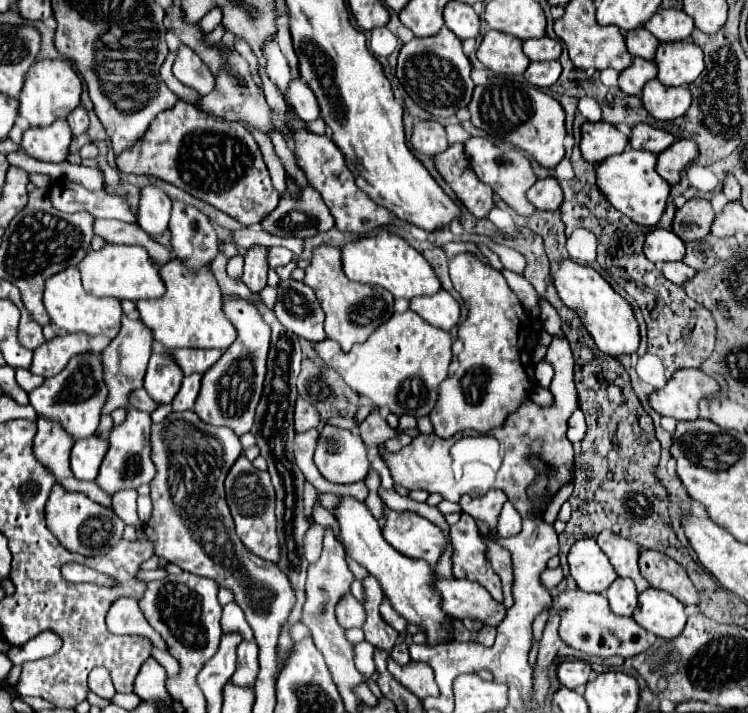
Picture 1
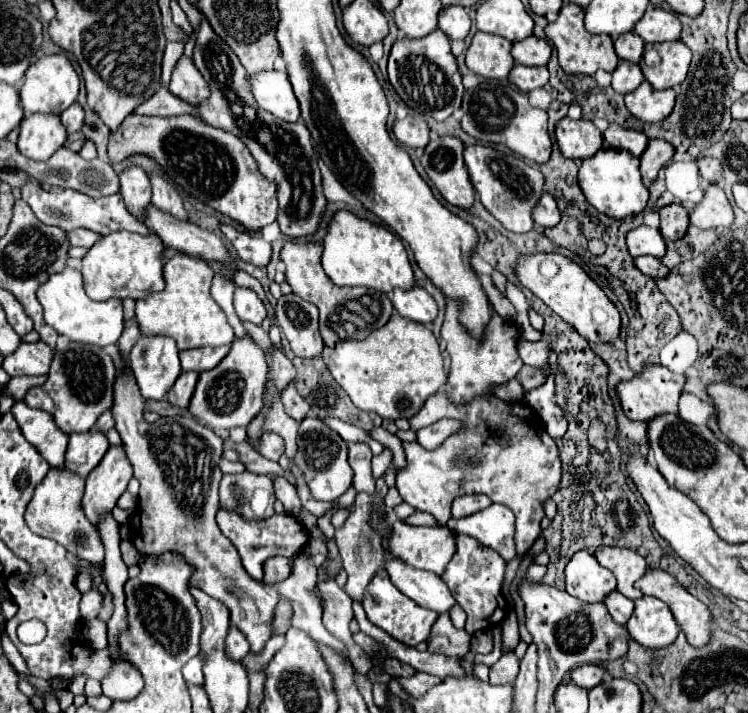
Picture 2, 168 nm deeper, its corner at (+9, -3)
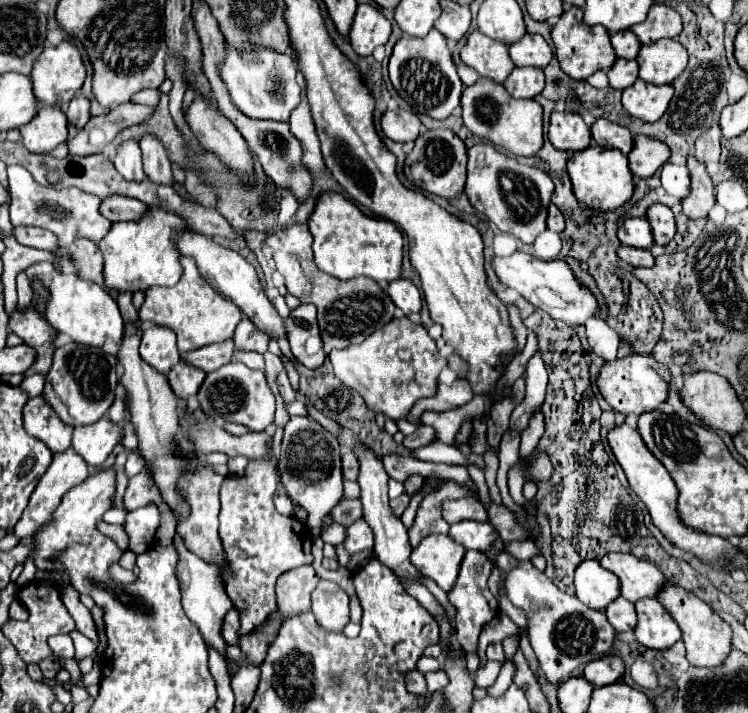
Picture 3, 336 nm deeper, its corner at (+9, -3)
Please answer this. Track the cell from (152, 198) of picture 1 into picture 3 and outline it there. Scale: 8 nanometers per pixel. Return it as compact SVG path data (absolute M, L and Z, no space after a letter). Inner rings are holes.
M132 140L124 142L118 148L118 154L114 158L114 166L120 172L120 176L128 182L142 182L144 170L142 170L142 158L140 158L140 146Z

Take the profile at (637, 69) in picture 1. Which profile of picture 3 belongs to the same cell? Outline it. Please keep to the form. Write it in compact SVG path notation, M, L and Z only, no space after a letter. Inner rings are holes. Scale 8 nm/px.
M618 58L614 62L614 66L608 70L608 80L612 88L624 90L630 84L634 84L638 80L638 64L636 60L622 60Z

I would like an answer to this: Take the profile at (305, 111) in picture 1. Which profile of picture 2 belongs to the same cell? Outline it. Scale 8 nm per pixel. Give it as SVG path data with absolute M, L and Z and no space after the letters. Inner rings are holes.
M266 70L248 76L248 80L250 80L250 92L262 110L286 122L296 122L300 118L300 106L290 88L286 72Z

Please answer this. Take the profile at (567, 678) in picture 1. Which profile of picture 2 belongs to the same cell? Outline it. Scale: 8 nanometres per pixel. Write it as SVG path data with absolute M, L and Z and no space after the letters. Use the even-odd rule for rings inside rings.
M586 664L586 666L580 666L576 670L572 670L572 682L590 690L594 688L598 682L602 682L606 670L602 666L596 666L596 664Z

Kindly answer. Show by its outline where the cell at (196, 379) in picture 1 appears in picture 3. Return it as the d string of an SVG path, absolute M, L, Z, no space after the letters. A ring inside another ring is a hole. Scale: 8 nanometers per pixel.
M178 362L170 372L168 372L168 382L172 392L176 394L178 400L188 400L190 396L194 396L200 388L200 384L206 378L206 372L194 368L194 366L186 366L186 362Z

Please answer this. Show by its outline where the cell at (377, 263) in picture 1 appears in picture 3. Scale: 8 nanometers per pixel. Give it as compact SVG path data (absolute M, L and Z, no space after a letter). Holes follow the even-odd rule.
M322 194L308 220L308 228L314 236L314 262L322 272L338 280L368 276L376 282L394 282L402 276L404 240L400 230L388 220L362 214L342 194Z

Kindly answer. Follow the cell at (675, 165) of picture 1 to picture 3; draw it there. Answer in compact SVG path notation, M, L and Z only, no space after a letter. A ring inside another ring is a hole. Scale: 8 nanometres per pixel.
M636 136L634 150L628 154L630 168L638 178L650 178L668 158L670 148L648 136Z

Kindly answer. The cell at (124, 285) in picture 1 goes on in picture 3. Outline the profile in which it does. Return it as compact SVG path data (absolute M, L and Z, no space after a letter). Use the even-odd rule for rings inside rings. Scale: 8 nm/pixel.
M150 206L150 214L142 218L142 222L114 222L110 232L98 242L98 248L104 256L104 284L110 290L116 292L134 292L134 290L148 290L152 286L174 286L180 280L182 268L180 268L180 254L170 246L170 234L174 230L186 228L186 222L162 208Z

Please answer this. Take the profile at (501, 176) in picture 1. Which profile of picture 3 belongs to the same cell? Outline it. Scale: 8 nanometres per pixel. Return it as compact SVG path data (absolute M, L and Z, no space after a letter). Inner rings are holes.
M474 144L468 150L466 196L470 204L492 220L502 232L532 244L534 238L546 230L546 210L552 192L554 184L540 168L520 164L516 158L498 152L492 144Z

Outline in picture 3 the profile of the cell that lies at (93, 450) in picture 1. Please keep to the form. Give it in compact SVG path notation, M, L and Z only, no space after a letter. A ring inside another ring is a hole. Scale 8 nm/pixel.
M102 418L94 424L74 428L72 448L84 458L84 462L90 468L96 468L106 462L118 440L120 440L120 426L112 424L108 418Z

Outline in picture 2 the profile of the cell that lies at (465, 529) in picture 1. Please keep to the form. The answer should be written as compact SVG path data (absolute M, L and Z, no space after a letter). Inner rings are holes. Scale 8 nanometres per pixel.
M456 536L456 546L458 550L450 560L450 564L446 566L442 580L450 588L452 596L462 606L462 610L468 614L466 632L474 634L480 630L490 630L502 622L506 610L506 600L502 598L502 580L506 562L502 562L498 552L492 552L490 548L474 542L470 536Z

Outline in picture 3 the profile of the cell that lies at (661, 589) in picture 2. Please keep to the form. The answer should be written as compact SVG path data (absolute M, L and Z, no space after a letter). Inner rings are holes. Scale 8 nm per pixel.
M666 582L660 588L660 592L658 592L656 598L670 612L670 616L678 622L678 626L682 630L682 640L686 644L686 652L688 652L690 664L714 666L714 664L720 664L728 656L732 630L706 602L702 602L698 596L694 596L692 592L680 588L680 586L672 584L672 582Z

